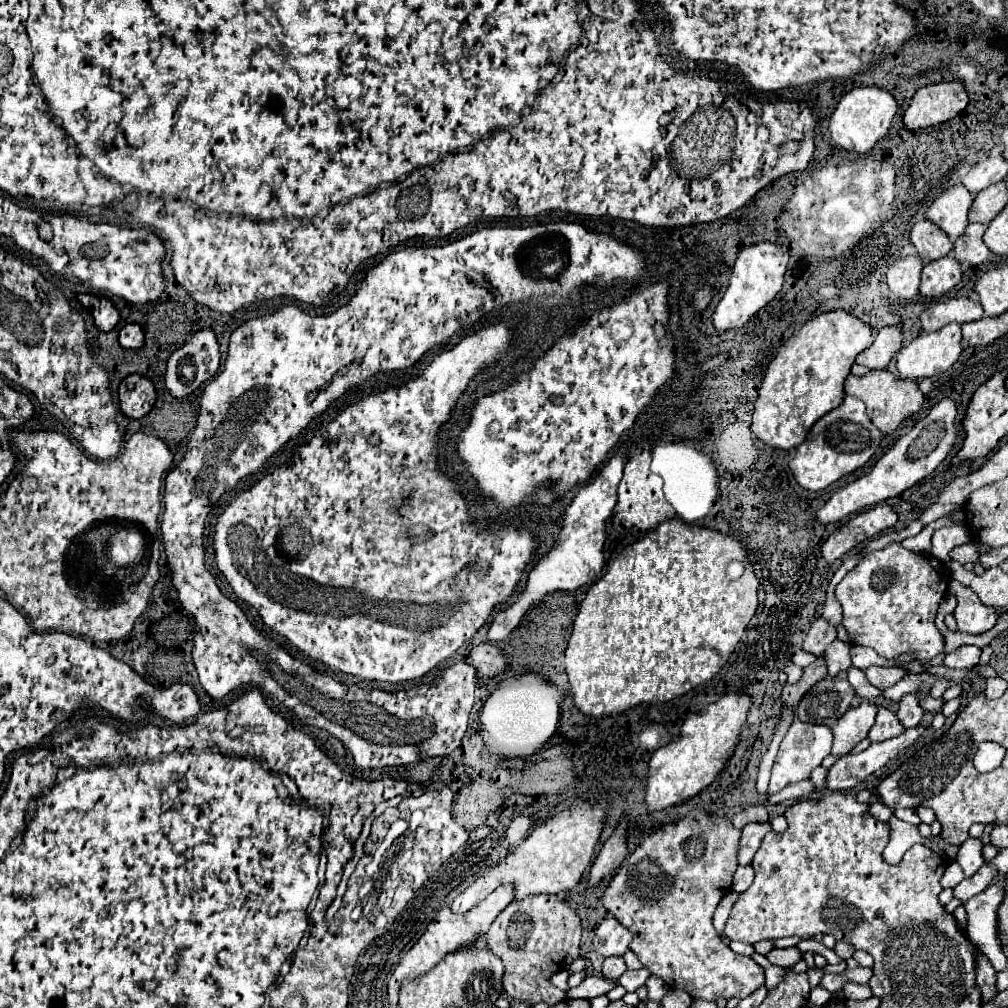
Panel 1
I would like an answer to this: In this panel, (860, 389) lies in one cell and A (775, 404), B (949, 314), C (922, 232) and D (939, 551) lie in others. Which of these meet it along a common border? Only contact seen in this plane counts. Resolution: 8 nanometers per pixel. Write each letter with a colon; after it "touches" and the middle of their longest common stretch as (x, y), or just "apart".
A: touches (844, 383)
B: apart
C: apart
D: apart

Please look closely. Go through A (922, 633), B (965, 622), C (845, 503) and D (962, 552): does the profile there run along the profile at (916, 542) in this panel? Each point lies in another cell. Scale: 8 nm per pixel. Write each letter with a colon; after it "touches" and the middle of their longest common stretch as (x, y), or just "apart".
A: touches (914, 551)
B: apart
C: apart
D: apart

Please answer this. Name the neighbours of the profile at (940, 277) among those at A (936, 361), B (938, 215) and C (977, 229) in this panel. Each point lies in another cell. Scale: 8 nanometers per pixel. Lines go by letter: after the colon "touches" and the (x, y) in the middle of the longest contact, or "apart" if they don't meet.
A: apart
B: apart
C: touches (957, 260)

